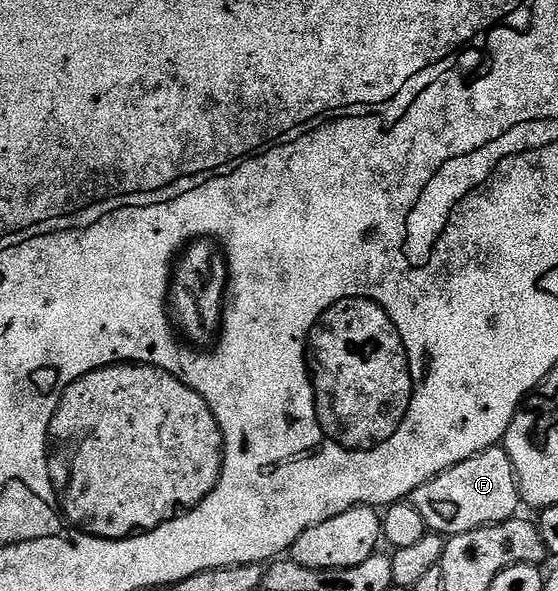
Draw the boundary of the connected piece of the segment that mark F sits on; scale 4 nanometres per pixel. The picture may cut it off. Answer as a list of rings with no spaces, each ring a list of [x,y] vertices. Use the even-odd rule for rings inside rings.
[[[499,445],[485,449],[481,454],[433,477],[433,481],[421,485],[409,496],[409,502],[417,513],[421,513],[421,521],[425,521],[428,532],[444,537],[514,519],[518,512],[515,510],[521,507],[515,470],[506,451]]]

